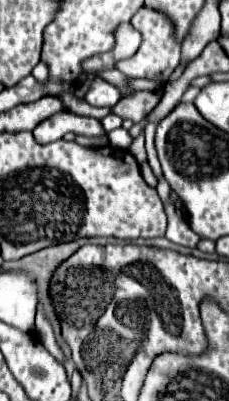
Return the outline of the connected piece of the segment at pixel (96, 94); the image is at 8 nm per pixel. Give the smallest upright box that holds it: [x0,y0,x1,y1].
[85,77,121,107]

